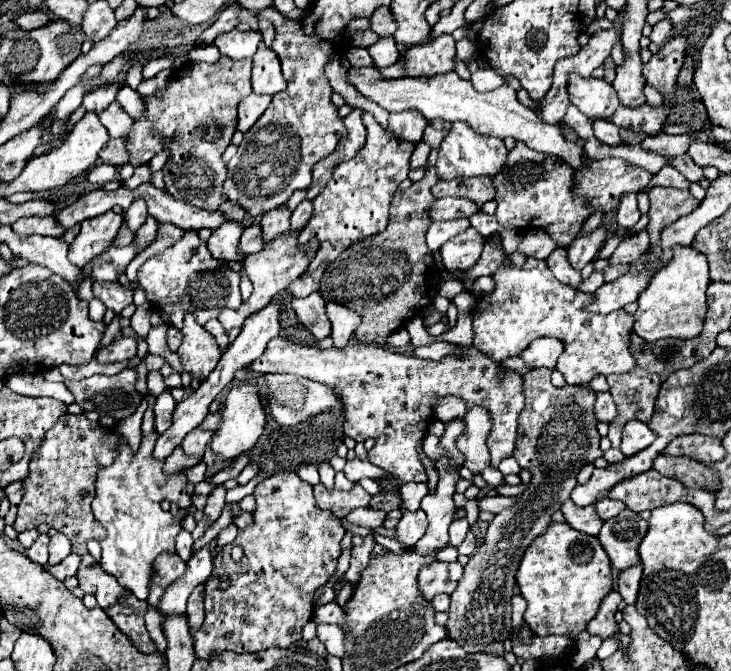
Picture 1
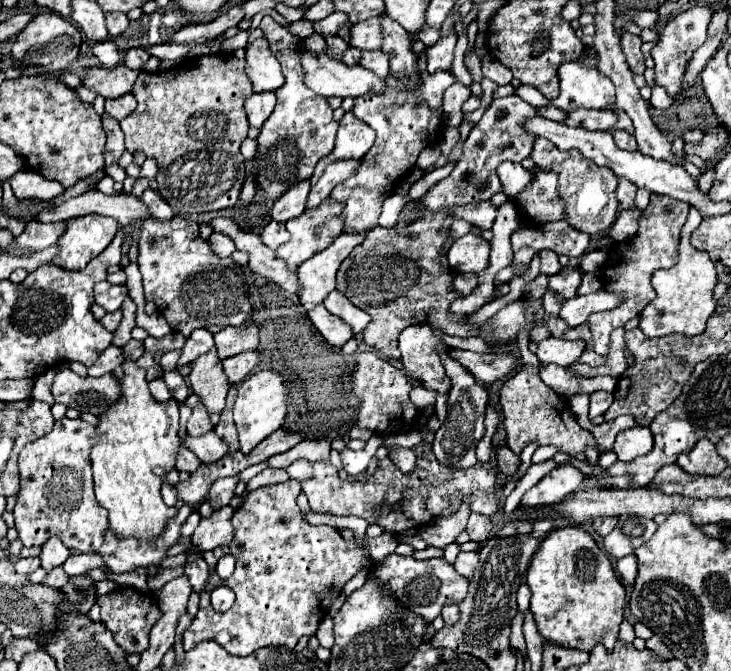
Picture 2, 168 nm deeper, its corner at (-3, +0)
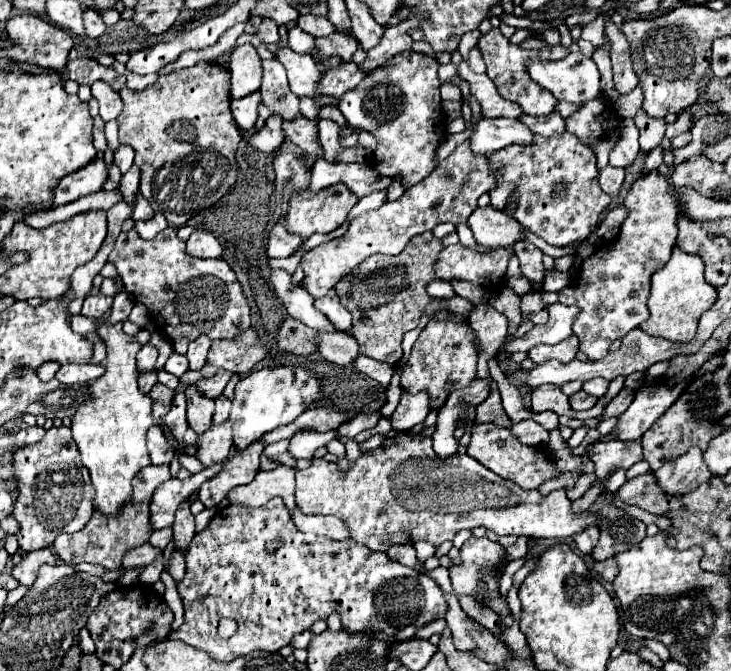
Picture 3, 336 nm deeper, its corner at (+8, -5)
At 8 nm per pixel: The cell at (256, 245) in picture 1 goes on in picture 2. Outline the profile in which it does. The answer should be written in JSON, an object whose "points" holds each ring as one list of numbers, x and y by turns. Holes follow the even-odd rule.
{"points":[[269,222,263,232,261,232,261,240,265,246,269,246,271,250,277,250,279,244,287,242,289,240,289,232,285,230,285,224,279,224,279,222]]}

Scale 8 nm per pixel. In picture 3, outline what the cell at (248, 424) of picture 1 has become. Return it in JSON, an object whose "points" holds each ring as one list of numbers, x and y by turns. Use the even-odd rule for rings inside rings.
{"points":[[274,367,252,371,250,375,242,377,242,381,236,385,230,413,236,449,246,449,250,443,258,441,264,433,276,429,278,425,292,423,318,399,320,399,318,377,306,371,304,367]]}

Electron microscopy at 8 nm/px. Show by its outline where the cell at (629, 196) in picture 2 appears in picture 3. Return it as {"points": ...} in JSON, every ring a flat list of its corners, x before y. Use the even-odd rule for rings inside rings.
{"points":[[610,165,600,169,600,187,610,197,616,197,620,193,622,183,624,183,624,169,614,169]]}

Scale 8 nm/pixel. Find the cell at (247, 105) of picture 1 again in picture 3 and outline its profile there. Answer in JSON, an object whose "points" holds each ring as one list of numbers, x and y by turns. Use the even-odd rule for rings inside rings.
{"points":[[256,91,244,99,232,101,232,115,244,131,254,127,254,123,258,119,258,103,260,103,260,91]]}

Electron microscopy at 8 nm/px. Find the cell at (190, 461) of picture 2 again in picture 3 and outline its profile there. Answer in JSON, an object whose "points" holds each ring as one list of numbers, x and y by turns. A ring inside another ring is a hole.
{"points":[[154,425,152,431,148,431,148,451,150,451,150,459,154,465,164,465,174,459,174,449,166,441,158,425]]}

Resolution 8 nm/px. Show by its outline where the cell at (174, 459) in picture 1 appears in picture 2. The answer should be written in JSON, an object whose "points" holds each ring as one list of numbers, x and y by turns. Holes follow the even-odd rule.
{"points":[[207,432,199,438,191,438,187,436,183,440,183,446,189,448,193,454,197,454,197,458,205,464,217,462,227,454,227,444,215,434,215,432]]}

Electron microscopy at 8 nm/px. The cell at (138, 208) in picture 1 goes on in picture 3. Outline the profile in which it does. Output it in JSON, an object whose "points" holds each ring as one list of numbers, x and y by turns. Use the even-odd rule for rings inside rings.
{"points":[[136,195,136,207,134,207,132,219,134,219,134,221,148,221,152,215,154,215,154,211,152,211,152,207,148,205,148,201,146,201,142,195]]}

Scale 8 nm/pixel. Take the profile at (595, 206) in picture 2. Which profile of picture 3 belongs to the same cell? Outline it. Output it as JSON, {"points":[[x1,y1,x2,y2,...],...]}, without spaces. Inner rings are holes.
{"points":[[568,131,560,133,560,137,536,137,532,145,508,145,496,153,490,153,488,159,492,161,492,169,496,169,496,183,514,185,512,197,508,197,508,203,516,203,514,217,520,221,520,225,524,225,550,245,564,247,574,241,588,239,594,233,600,215,610,205,610,197,600,189,596,181,598,167,592,149,582,145,580,139]]}

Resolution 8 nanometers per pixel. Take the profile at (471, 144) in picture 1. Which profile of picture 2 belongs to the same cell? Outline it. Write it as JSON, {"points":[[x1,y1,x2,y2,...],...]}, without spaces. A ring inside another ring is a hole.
{"points":[[503,162,499,164,497,168,497,174,501,178,501,184,503,184,503,192,513,198,517,192,521,192,527,182,531,180,531,172,525,170,521,164,517,162]]}

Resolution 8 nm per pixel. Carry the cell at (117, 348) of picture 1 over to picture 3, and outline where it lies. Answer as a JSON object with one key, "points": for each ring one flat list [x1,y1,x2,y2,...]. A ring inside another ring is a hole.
{"points":[[62,365,56,373,58,381,64,381,64,385,80,385,80,383,88,383,90,379,96,379,104,373,104,369,100,365]]}

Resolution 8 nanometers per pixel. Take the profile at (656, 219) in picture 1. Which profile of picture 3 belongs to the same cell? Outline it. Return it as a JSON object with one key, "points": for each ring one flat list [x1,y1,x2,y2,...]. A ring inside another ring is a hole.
{"points":[[648,173,640,177,622,205,628,209,628,215,618,237,588,257,580,265,578,277,558,291,558,301,562,305,576,305,580,309,572,323,572,331,580,339,580,351,590,361,608,355,610,345,616,339,648,319,646,301,650,293,650,277,668,263,676,243,678,205,668,193,668,181,662,175]]}

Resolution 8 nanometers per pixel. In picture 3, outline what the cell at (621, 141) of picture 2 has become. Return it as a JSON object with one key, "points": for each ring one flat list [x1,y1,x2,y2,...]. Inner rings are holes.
{"points":[[632,119,622,121,622,131,620,131,620,141,610,153,610,165,612,167,628,167,636,155,638,155,638,129]]}

